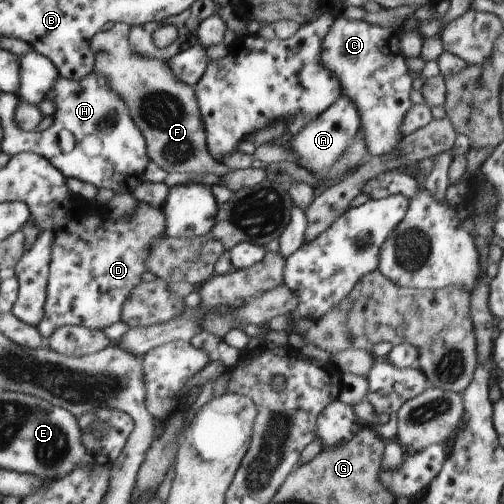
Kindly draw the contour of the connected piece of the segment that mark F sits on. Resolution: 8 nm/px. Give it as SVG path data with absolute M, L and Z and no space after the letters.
M115 22L112 25L110 30L102 30L92 37L93 70L98 76L104 76L110 88L126 102L130 116L144 135L151 162L168 173L226 176L233 169L216 162L206 148L206 133L198 110L195 87L186 86L172 76L172 70L164 60L150 58L141 52L136 54L127 41L127 32L131 28L128 23Z

